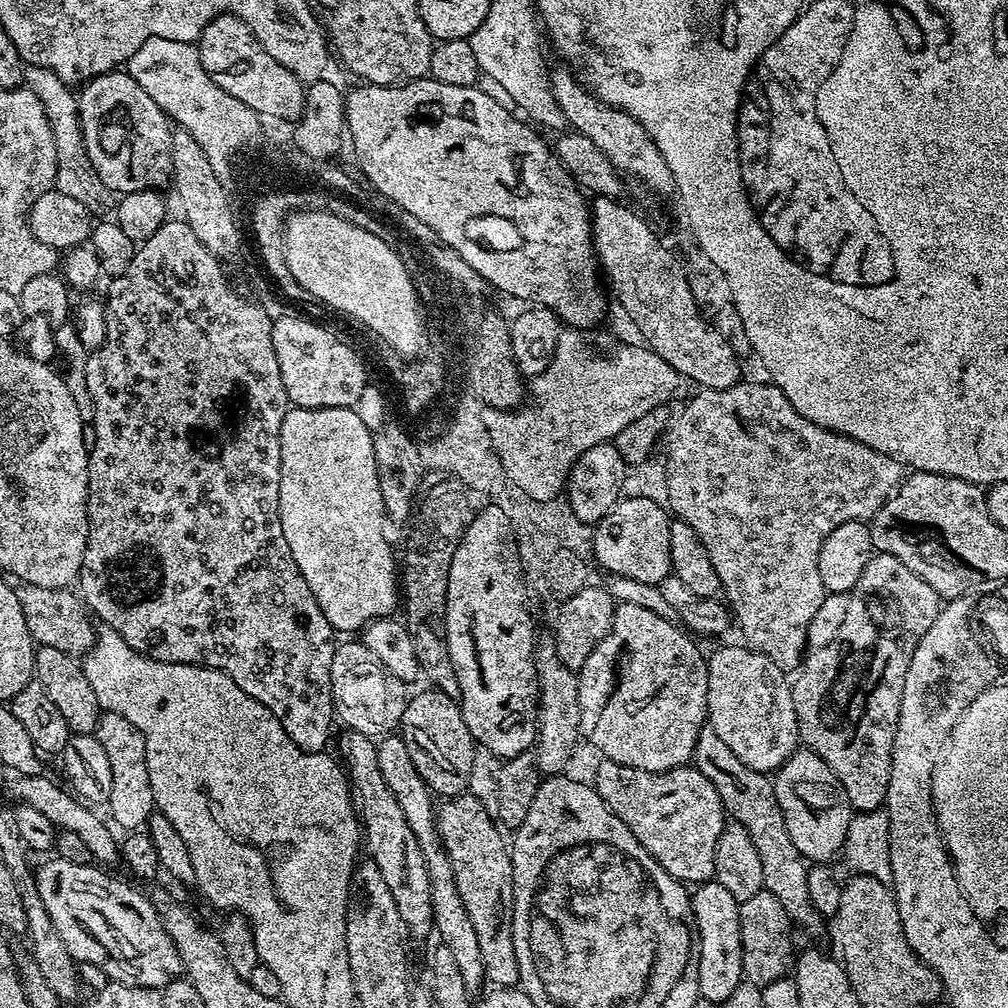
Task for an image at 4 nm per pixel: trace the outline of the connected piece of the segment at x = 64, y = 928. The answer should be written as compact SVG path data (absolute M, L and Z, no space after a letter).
M57 856L49 857L40 868L36 868L35 883L43 908L54 924L58 936L66 946L67 953L78 964L90 961L102 966L109 981L126 986L142 986L143 988L163 989L169 981L177 979L183 973L183 964L177 954L173 940L165 932L161 924L160 914L155 903L142 893L105 872L95 865L66 862Z

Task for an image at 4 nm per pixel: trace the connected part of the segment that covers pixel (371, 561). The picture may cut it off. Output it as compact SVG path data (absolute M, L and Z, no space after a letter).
M289 407L286 418L282 422L282 434L280 435L280 489L278 490L278 514L282 518L282 534L286 534L286 546L290 546L290 554L294 558L294 562L298 566L298 570L302 570L302 578L306 578L306 586L310 586L310 590L314 594L314 598L318 602L318 606L322 610L322 614L326 614L326 622L330 622L330 626L337 633L352 632L348 634L356 634L364 629L372 620L380 620L383 616L392 616L395 613L396 603L398 605L402 600L402 588L398 583L398 570L396 574L396 560L392 557L392 548L388 545L388 540L384 537L384 524L386 525L386 517L384 515L384 503L382 502L382 490L378 486L378 470L374 466L374 442L372 437L373 429L366 426L366 422L362 422L362 418L356 413L355 407L351 408L298 408Z

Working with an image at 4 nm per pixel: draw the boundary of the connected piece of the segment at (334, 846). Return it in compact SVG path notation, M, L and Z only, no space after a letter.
M112 628L99 629L94 646L82 657L84 673L98 694L101 709L122 714L129 722L134 722L146 738L146 770L150 770L150 790L154 790L156 808L163 816L170 818L170 826L178 830L186 850L190 850L190 862L194 862L195 887L216 908L229 908L228 912L244 916L252 925L253 942L257 948L268 948L268 956L276 956L276 969L286 970L286 966L296 966L308 978L318 978L328 972L334 978L334 958L332 948L340 948L340 916L350 915L350 889L352 869L356 866L358 853L362 848L362 821L354 807L354 796L350 791L348 777L341 765L328 757L327 751L303 752L282 730L282 722L270 714L262 702L250 698L234 678L230 678L217 668L206 668L203 664L167 664L152 660L134 651L131 646Z

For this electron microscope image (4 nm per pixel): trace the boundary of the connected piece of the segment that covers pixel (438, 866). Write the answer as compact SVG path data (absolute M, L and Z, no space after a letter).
M389 734L376 745L378 750L378 766L382 770L382 778L394 790L394 798L398 798L398 806L402 806L402 814L406 814L406 822L410 822L410 830L414 830L414 838L418 838L418 846L422 846L422 858L426 862L426 870L430 878L430 898L432 899L432 927L439 943L445 944L454 954L454 962L462 974L462 982L470 994L481 991L480 984L485 983L482 966L482 950L478 946L478 933L474 931L474 922L470 922L470 914L466 914L466 906L462 906L462 898L458 898L458 886L454 882L454 870L440 845L440 835L436 833L437 805L432 805L434 793L428 783L418 774L414 762L410 762L410 750L406 750L406 742L399 734Z

